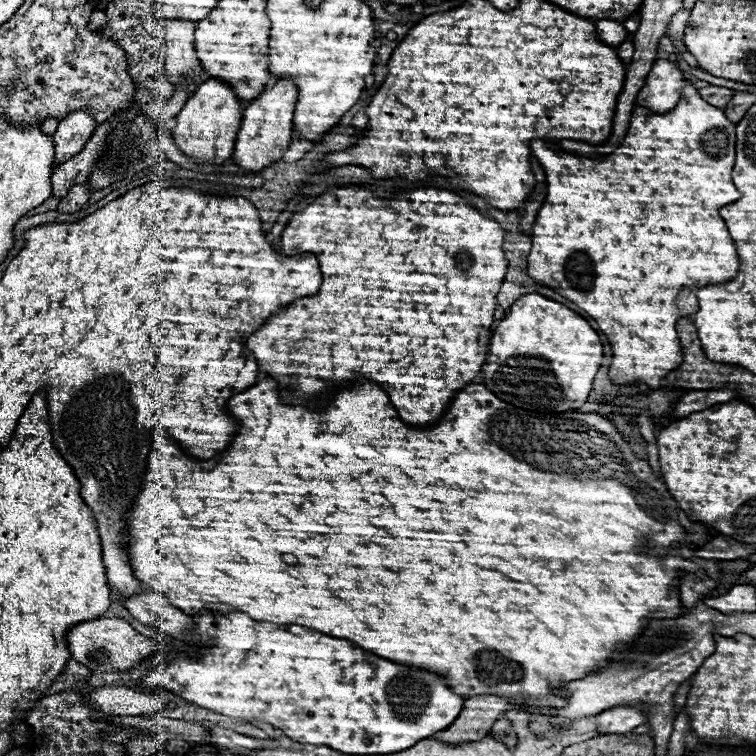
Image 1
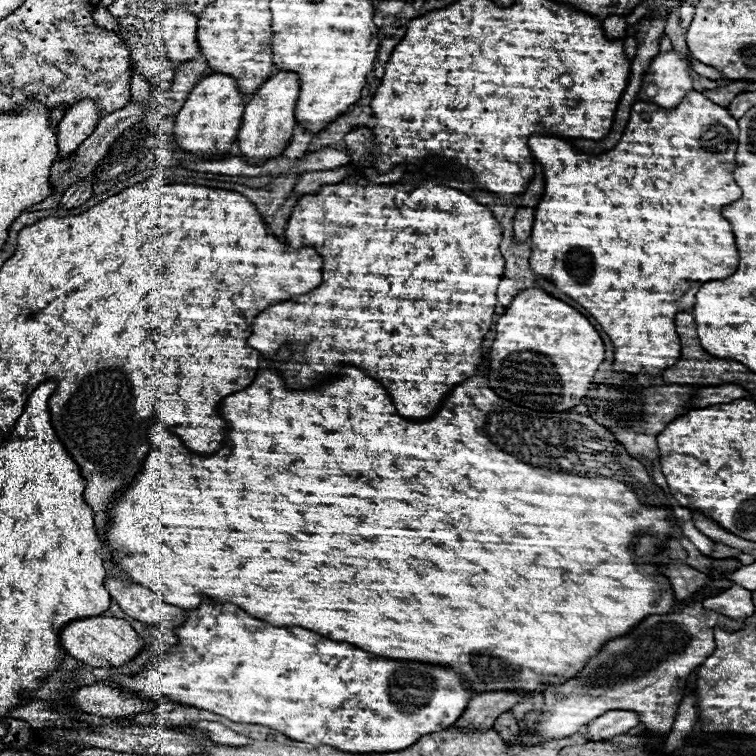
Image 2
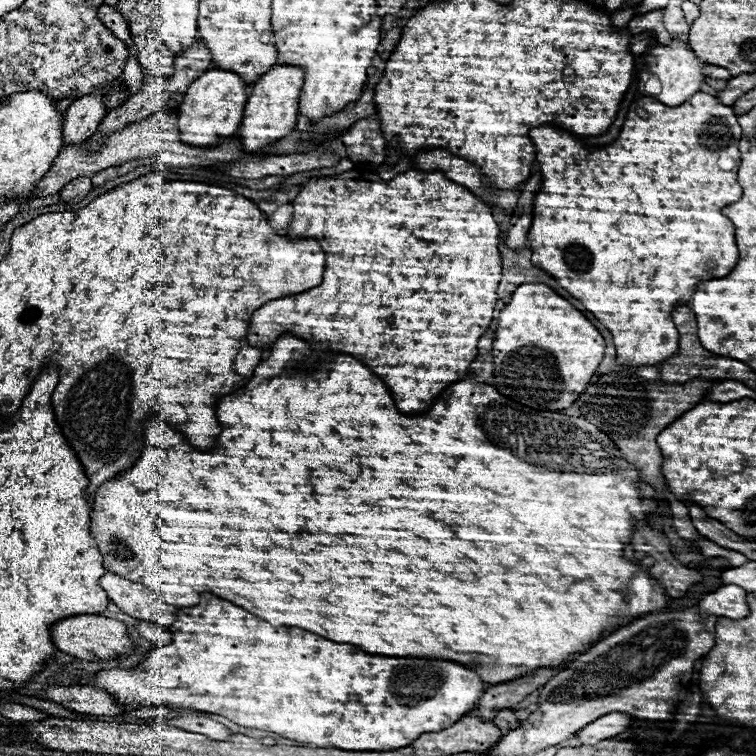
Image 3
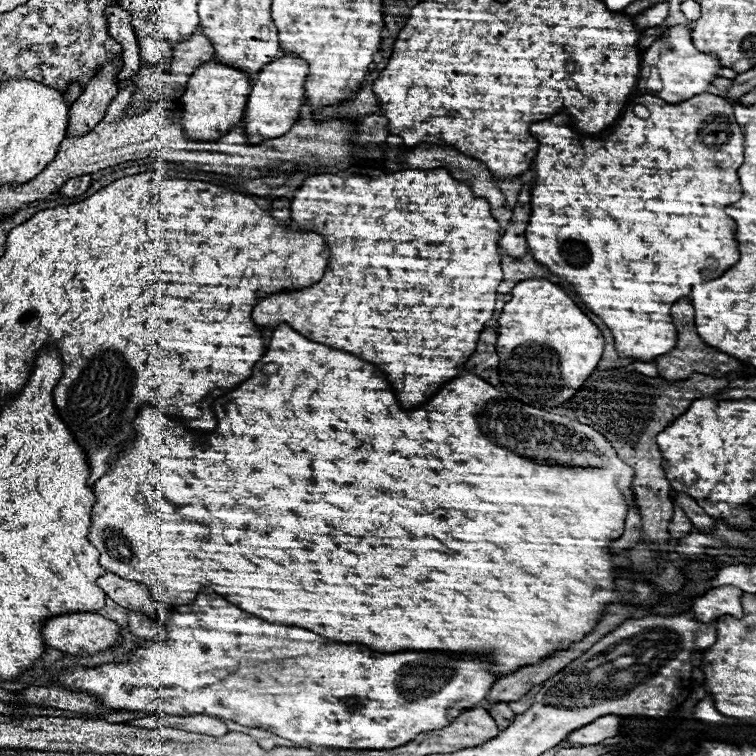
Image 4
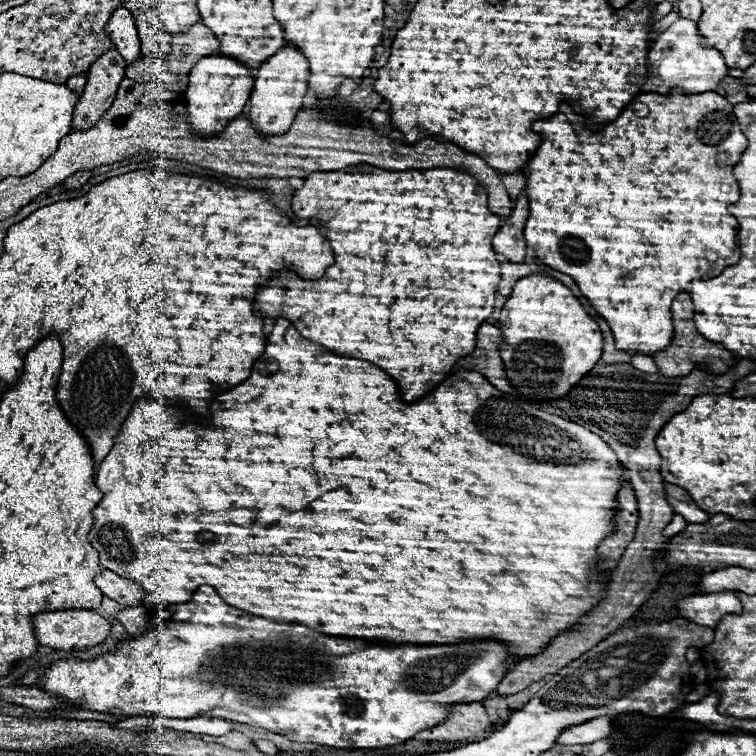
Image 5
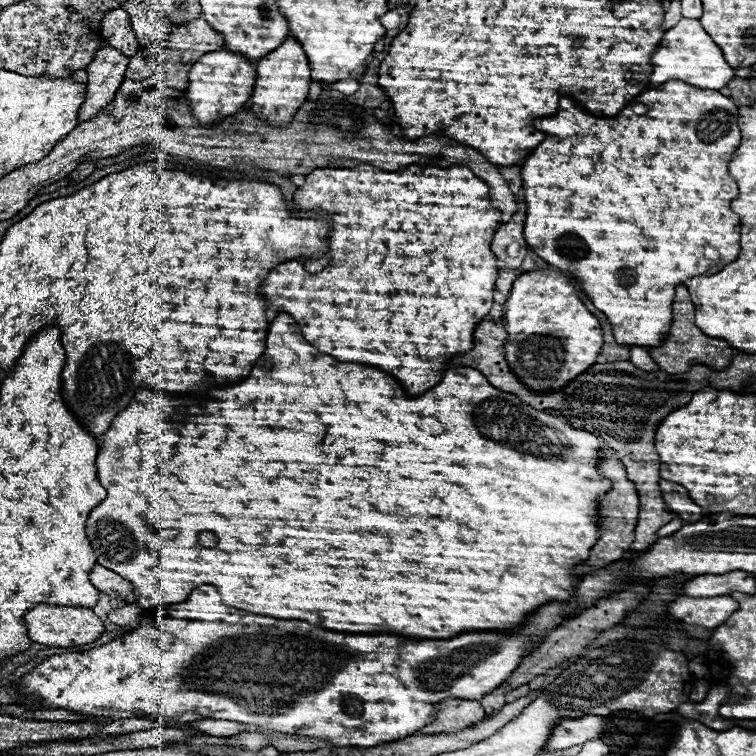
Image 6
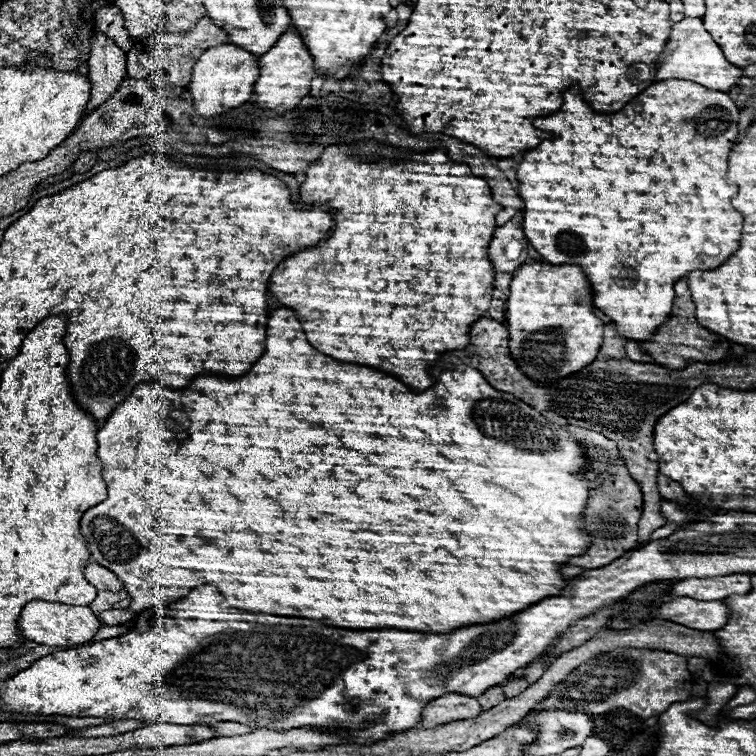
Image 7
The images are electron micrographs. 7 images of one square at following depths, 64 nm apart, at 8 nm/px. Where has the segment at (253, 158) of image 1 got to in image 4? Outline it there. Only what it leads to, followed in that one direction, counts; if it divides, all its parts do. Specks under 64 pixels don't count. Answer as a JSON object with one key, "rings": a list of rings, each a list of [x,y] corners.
{"rings":[[[282,56],[274,62],[266,64],[258,74],[258,80],[252,86],[248,96],[246,112],[244,112],[244,130],[248,136],[248,144],[262,144],[270,138],[284,136],[298,120],[300,106],[304,100],[304,80],[308,76],[308,64],[294,56]]]}

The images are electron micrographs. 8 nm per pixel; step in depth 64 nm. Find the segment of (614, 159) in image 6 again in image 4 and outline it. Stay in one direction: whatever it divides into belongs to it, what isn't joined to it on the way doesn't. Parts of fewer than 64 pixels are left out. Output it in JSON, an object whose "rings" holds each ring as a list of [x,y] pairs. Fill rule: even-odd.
{"rings":[[[708,92],[696,94],[694,98],[684,100],[680,104],[668,104],[668,102],[660,100],[658,96],[638,96],[630,102],[630,106],[624,112],[616,130],[604,140],[578,136],[576,130],[572,128],[572,124],[568,122],[566,112],[556,114],[550,120],[532,124],[530,132],[532,132],[532,136],[536,136],[538,144],[540,144],[538,156],[534,160],[536,162],[536,184],[532,188],[532,216],[530,216],[530,222],[526,228],[526,240],[528,240],[528,248],[534,256],[534,260],[538,264],[546,266],[552,274],[566,280],[572,286],[572,290],[582,298],[582,302],[612,330],[614,344],[616,344],[620,358],[654,362],[656,356],[662,356],[664,352],[670,352],[676,346],[676,328],[670,318],[670,306],[680,298],[688,298],[690,288],[694,284],[708,282],[712,278],[722,276],[738,260],[736,222],[724,212],[726,206],[730,206],[742,198],[742,188],[740,188],[736,172],[742,164],[744,146],[742,146],[742,130],[734,120],[732,104],[726,102],[724,98],[708,94]],[[634,104],[644,104],[650,110],[650,118],[642,120],[642,118],[634,116],[632,114]]]}

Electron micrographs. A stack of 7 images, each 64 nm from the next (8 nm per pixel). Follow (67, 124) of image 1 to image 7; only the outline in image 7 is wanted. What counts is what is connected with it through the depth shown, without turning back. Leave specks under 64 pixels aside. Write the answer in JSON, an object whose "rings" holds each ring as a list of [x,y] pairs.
{"rings":[[[96,32],[88,60],[88,80],[92,84],[92,90],[90,102],[86,104],[82,118],[88,116],[92,108],[104,104],[104,100],[108,100],[112,92],[116,92],[124,74],[126,74],[126,54],[108,36]]]}

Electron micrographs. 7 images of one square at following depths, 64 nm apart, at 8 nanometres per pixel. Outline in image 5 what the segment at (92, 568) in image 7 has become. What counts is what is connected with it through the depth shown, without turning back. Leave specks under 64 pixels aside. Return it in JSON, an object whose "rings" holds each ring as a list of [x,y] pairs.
{"rings":[[[102,568],[102,572],[94,578],[94,584],[104,592],[104,596],[112,598],[114,602],[120,602],[122,606],[142,606],[144,588],[140,588],[132,580],[114,574],[112,570]]]}

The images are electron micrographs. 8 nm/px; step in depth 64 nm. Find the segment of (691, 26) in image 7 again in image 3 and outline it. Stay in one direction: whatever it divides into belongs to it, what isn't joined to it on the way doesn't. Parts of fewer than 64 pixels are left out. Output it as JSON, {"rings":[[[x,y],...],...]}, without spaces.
{"rings":[[[672,40],[670,46],[652,48],[652,52],[644,60],[646,60],[646,68],[662,82],[662,92],[656,96],[656,100],[666,106],[680,106],[684,100],[688,100],[692,94],[700,90],[700,84],[706,78],[702,74],[702,66],[706,64],[696,58],[696,54],[690,50],[686,42],[680,40]]]}

